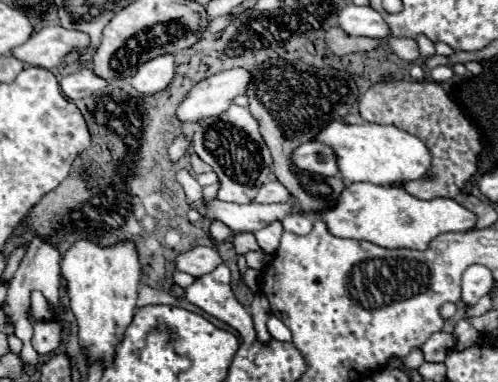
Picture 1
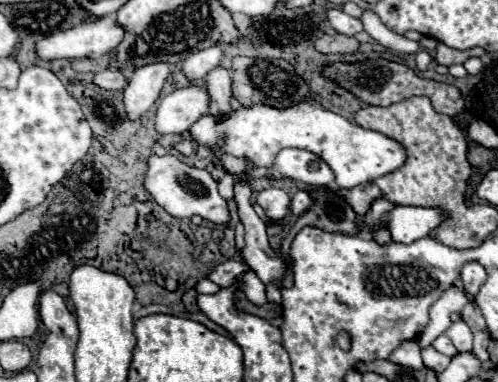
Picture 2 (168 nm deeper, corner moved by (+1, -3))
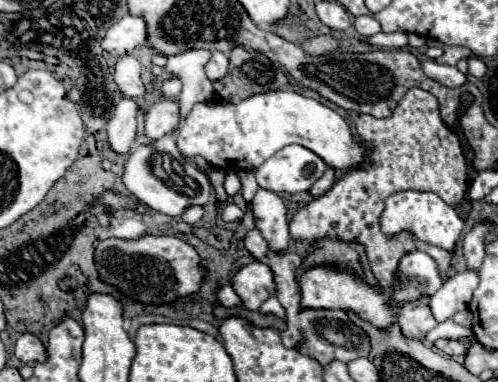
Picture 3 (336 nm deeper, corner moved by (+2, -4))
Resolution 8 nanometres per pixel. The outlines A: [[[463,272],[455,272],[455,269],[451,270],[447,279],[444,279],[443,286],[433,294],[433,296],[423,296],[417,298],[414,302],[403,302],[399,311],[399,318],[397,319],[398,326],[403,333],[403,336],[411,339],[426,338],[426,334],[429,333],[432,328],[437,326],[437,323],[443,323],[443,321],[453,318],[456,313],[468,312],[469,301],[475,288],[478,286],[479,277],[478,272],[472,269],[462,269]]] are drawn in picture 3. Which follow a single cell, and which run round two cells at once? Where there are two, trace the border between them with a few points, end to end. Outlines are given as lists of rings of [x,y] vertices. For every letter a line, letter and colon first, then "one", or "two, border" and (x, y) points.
A: two, border (430, 297), (430, 313), (438, 322)

